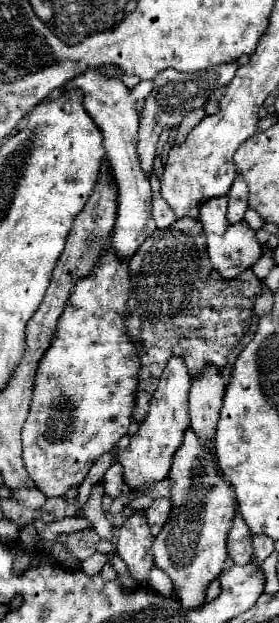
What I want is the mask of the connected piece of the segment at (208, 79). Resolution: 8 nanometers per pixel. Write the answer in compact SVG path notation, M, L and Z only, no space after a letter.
M237 61L231 63L221 63L211 67L209 71L199 71L199 73L179 73L175 69L165 69L161 71L153 81L155 87L151 91L151 95L145 101L145 109L143 109L143 119L139 125L139 145L137 145L137 153L141 159L141 167L151 173L153 169L153 159L155 159L155 145L159 139L159 133L165 127L177 127L181 123L181 119L193 111L205 105L205 101L209 97L213 97L221 87L229 85L229 81L233 79L235 71L237 71Z

